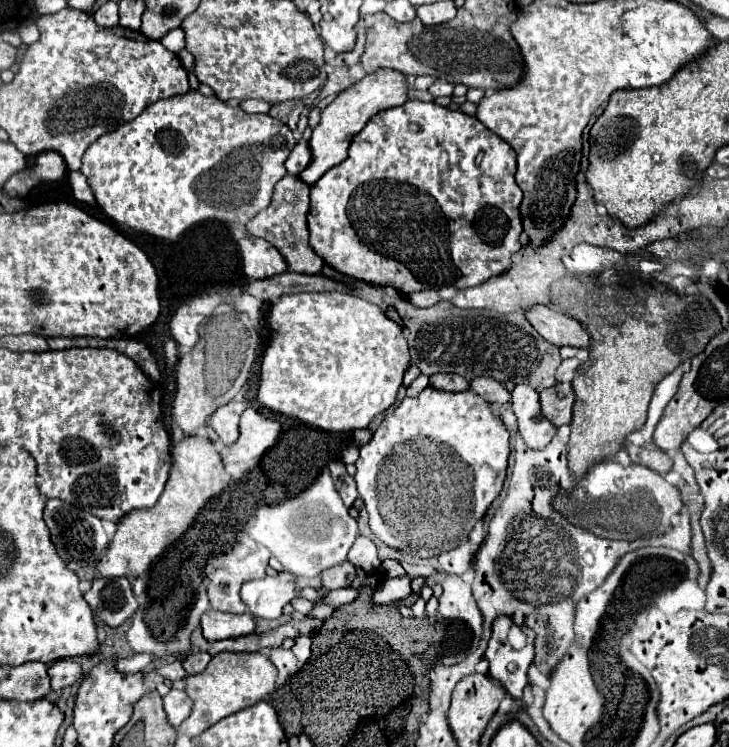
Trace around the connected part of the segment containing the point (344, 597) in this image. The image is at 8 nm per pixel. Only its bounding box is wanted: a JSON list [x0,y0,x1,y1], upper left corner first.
[316,587,358,607]

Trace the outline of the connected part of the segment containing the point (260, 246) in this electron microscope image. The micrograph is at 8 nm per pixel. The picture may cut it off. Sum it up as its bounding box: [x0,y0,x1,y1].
[240,237,288,279]

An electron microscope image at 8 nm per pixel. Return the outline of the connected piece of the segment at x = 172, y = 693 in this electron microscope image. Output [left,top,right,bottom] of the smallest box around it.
[164,689,192,727]

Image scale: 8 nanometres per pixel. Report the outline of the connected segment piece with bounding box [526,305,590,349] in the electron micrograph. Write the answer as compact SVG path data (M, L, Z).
M536 305L526 313L528 321L538 329L538 333L556 347L588 347L590 335L582 329L582 325L558 311L552 311L546 305Z

